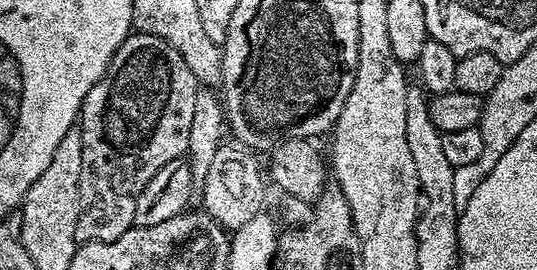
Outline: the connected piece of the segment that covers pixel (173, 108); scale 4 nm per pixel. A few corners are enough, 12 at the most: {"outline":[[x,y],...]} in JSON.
{"outline":[[131,33],[82,99],[78,245],[188,152],[198,78]]}

